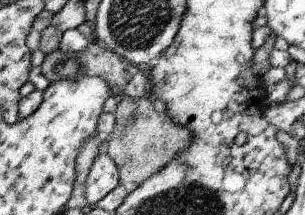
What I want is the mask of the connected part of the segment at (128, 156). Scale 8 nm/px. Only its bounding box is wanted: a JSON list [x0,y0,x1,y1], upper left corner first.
[104,92,195,192]

